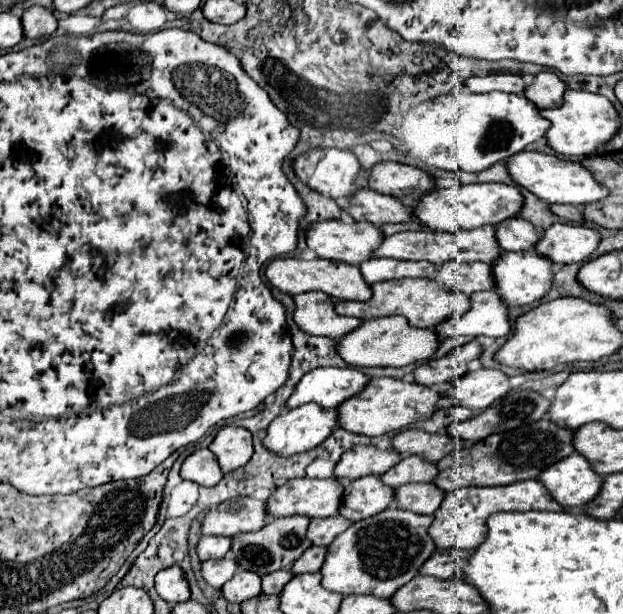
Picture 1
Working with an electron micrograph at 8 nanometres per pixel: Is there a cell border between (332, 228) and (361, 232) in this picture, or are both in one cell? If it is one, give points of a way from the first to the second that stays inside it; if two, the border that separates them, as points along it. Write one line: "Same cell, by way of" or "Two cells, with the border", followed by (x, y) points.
Same cell, by way of (348, 235)

